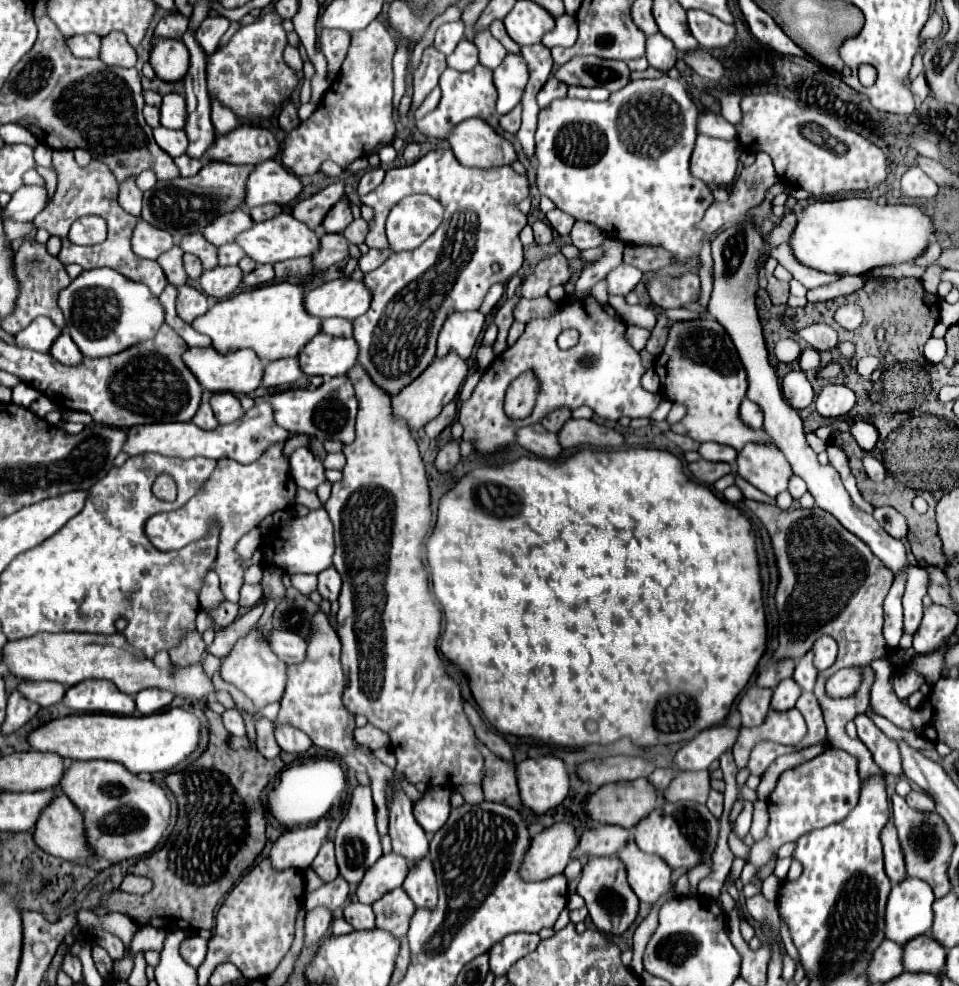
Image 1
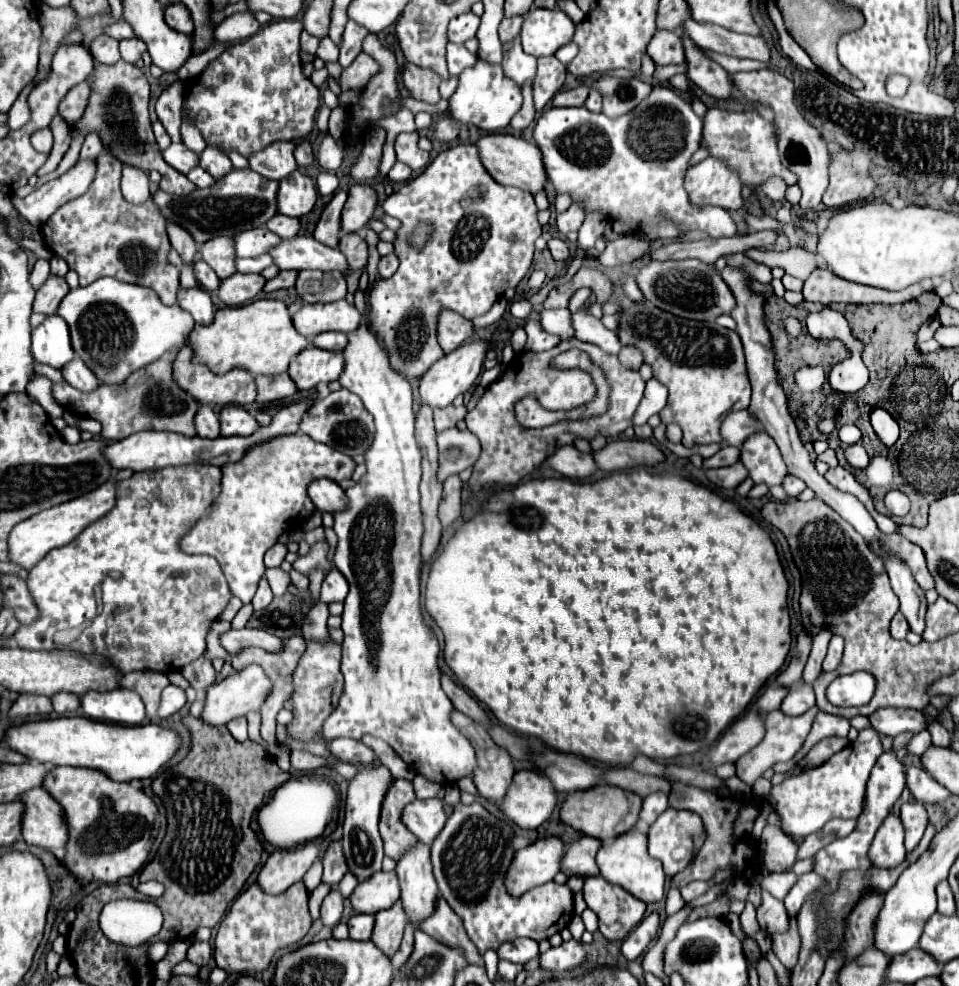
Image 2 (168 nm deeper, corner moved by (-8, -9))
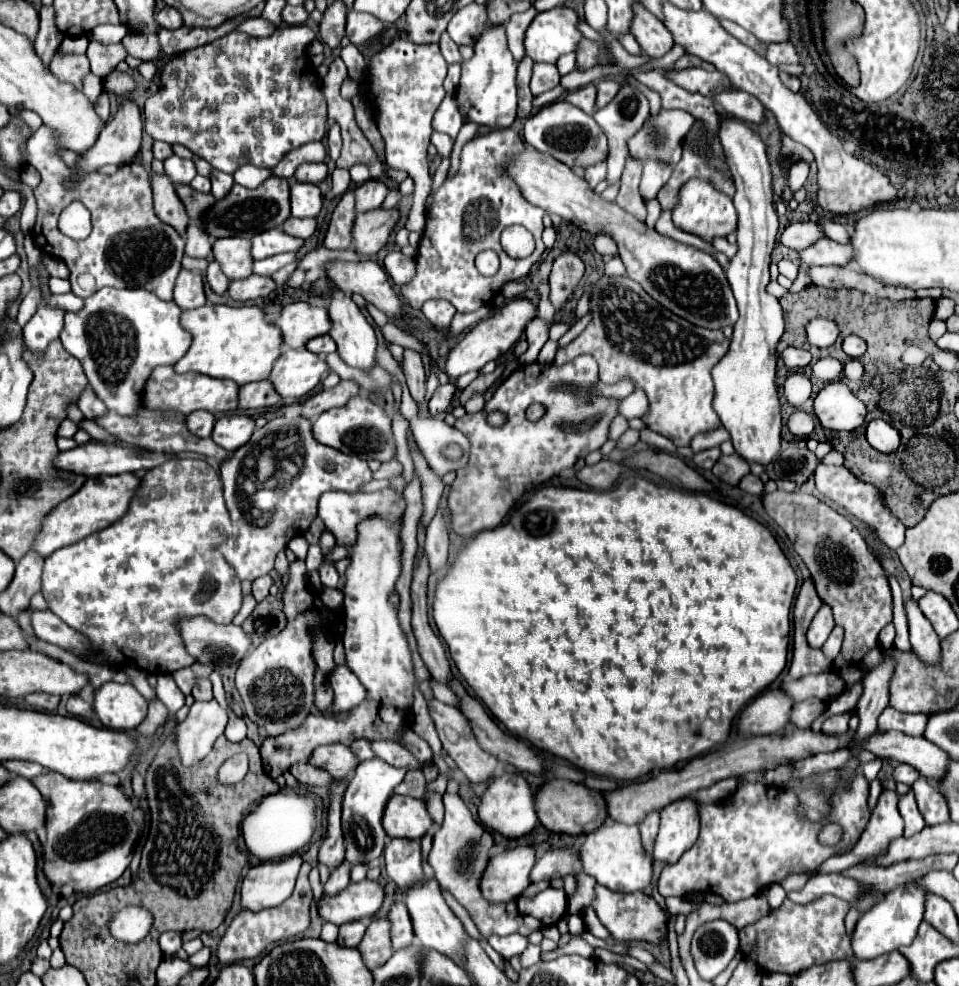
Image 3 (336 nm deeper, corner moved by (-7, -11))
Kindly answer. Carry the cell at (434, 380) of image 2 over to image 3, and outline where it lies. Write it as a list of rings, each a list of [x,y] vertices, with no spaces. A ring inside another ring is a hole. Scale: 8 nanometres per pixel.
[[[519,297],[509,301],[505,307],[501,307],[495,315],[479,321],[447,355],[447,363],[445,363],[445,371],[451,379],[461,377],[467,371],[477,371],[481,369],[487,361],[491,359],[499,359],[505,351],[509,351],[519,337],[525,333],[527,323],[531,323],[537,317],[537,305],[533,305],[531,299],[527,297]]]

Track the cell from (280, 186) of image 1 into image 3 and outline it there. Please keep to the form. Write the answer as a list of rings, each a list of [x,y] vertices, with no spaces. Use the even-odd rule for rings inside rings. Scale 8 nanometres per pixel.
[[[289,179],[291,185],[291,215],[293,217],[317,217],[323,207],[323,197],[317,185],[299,183]]]

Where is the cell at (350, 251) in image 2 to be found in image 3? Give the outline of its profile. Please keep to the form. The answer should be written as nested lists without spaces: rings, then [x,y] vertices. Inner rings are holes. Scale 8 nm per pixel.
[[[375,209],[359,213],[353,227],[353,247],[361,255],[375,255],[381,247],[387,245],[389,235],[397,227],[401,217],[399,209]]]

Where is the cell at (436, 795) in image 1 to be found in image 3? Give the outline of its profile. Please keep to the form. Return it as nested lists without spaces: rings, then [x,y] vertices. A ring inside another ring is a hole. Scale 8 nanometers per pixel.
[[[391,795],[383,811],[383,829],[387,837],[401,839],[421,839],[433,825],[431,815],[425,809],[423,799]]]

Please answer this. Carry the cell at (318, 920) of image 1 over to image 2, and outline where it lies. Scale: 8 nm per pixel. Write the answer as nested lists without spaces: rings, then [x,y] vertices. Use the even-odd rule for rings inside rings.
[[[332,887],[330,895],[324,899],[322,903],[322,909],[320,909],[320,919],[322,919],[322,925],[324,927],[334,927],[338,925],[342,917],[342,897],[340,893],[336,893],[336,889]]]

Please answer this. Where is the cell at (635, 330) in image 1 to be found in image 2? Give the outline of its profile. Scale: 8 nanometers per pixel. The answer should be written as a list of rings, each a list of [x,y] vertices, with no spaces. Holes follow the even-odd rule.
[[[622,347],[622,351],[620,351],[620,361],[630,369],[640,369],[640,365],[644,363],[644,359],[640,359],[640,357],[642,355],[634,347]]]

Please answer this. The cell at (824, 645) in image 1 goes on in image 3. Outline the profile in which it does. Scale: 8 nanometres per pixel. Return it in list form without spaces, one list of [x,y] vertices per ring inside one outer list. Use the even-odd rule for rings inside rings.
[[[835,625],[833,631],[831,631],[831,635],[829,635],[829,639],[821,647],[821,651],[825,653],[827,659],[833,661],[839,655],[839,651],[841,651],[841,643],[843,643],[843,629],[839,625]]]

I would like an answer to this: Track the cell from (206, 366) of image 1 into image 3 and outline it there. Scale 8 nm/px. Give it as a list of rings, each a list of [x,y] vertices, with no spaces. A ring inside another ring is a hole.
[[[157,367],[143,393],[143,403],[153,411],[179,411],[183,415],[189,415],[197,409],[205,409],[211,413],[233,413],[237,411],[237,397],[239,397],[239,385],[235,385],[231,379],[213,379],[199,373],[175,373],[173,367]]]

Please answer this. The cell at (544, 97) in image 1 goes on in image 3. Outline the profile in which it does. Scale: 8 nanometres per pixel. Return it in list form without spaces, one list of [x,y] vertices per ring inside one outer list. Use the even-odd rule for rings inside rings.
[[[591,83],[591,85],[587,85],[587,87],[581,87],[581,89],[573,91],[573,93],[567,93],[567,95],[565,95],[565,99],[567,99],[569,103],[573,103],[575,107],[583,109],[583,111],[585,111],[585,113],[589,113],[589,115],[595,115],[595,111],[597,111],[597,107],[595,107],[597,87],[595,87],[593,83]]]

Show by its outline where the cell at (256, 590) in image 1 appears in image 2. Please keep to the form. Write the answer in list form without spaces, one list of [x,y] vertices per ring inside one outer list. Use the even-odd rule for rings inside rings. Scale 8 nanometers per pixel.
[[[260,579],[258,591],[256,591],[254,599],[252,599],[254,611],[258,611],[258,609],[264,609],[264,607],[268,607],[268,605],[272,603],[272,599],[274,599],[274,595],[272,595],[272,589],[270,589],[268,581],[266,581],[266,579]]]

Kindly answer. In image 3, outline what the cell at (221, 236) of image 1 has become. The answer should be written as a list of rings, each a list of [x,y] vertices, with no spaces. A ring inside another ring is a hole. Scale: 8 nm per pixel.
[[[271,229],[255,235],[253,239],[253,259],[267,259],[285,251],[299,251],[303,247],[303,239],[287,235],[283,229]]]

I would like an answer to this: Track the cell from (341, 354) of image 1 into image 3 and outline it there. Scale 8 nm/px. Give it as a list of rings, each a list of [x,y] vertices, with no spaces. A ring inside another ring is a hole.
[[[289,349],[275,361],[269,381],[283,399],[301,399],[317,387],[325,371],[329,367],[321,355],[307,349]]]

